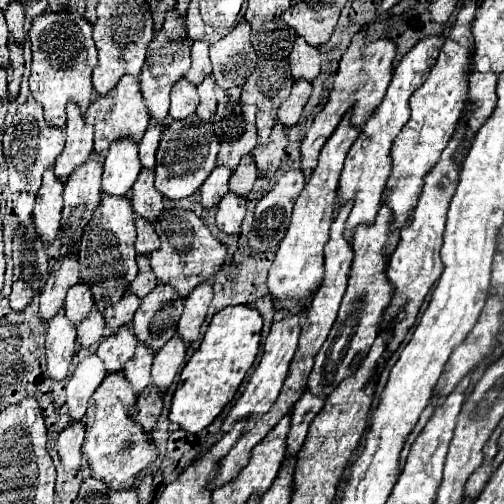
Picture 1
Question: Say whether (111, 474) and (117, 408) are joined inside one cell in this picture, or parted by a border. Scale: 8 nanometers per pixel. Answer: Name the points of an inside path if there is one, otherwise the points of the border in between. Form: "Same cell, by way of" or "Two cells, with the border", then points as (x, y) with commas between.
Same cell, by way of (96, 460)

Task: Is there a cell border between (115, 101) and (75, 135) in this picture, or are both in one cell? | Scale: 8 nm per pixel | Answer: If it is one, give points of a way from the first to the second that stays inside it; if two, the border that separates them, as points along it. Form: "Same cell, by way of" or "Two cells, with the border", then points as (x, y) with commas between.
Two cells, with the border (83, 113), (85, 123), (89, 124), (89, 127), (93, 127), (94, 131), (93, 153)

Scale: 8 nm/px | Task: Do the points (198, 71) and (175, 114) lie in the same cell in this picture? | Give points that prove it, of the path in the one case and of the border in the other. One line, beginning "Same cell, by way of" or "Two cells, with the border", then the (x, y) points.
Two cells, with the border (184, 77), (186, 80), (188, 80), (189, 83), (195, 84), (197, 87)

